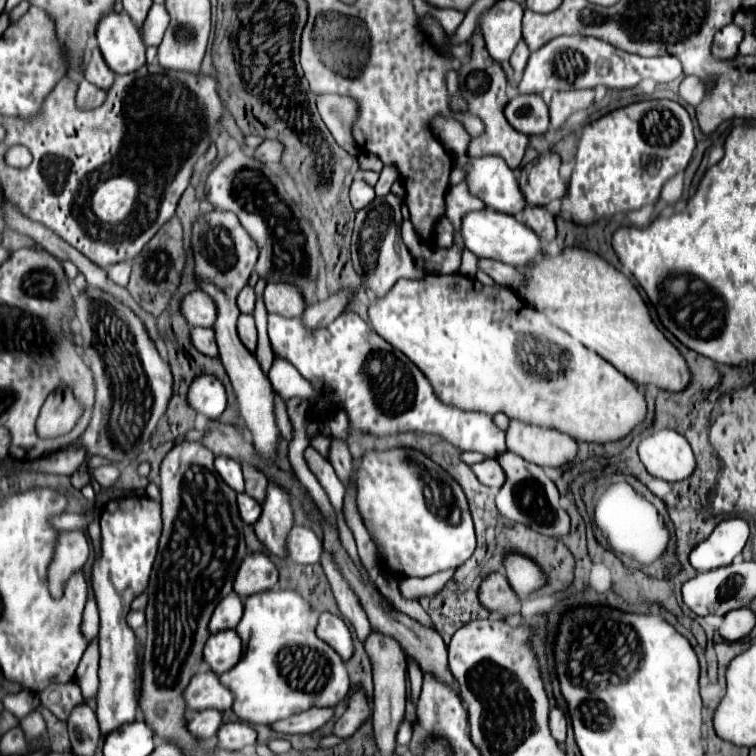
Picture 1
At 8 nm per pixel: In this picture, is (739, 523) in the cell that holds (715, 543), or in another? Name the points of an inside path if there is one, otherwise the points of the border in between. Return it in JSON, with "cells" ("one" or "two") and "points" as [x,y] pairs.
{"cells":"one","points":[[729,538]]}

